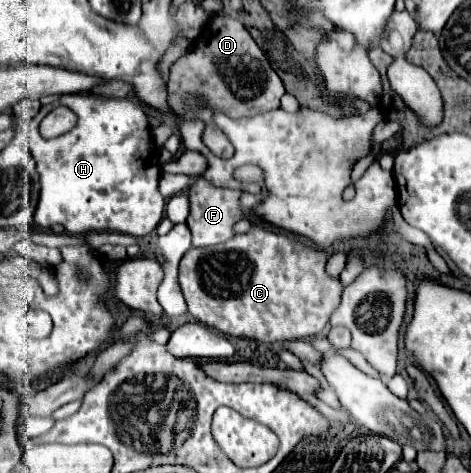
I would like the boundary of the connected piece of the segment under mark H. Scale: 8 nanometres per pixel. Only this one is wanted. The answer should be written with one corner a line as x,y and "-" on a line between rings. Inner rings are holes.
68,94
54,104
42,106
42,110
32,118
28,130
28,146
36,160
36,170
40,174
40,200
34,212
36,228
50,228
62,224
70,234
88,232
122,232
130,236
150,234
164,214
164,196
158,192
160,164
158,146
152,140
152,130
144,106
136,98
104,98
92,94
-
56,106
68,106
76,116
78,124
52,140
46,140
38,132
40,120

